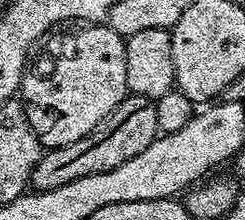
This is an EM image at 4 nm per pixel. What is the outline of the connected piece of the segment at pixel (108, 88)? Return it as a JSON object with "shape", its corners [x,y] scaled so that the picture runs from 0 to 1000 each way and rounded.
{"shape":[[[331,114],[298,136],[314,141],[237,177],[204,173],[200,218],[184,232],[200,268],[167,268],[151,291],[139,282],[86,355],[78,445],[102,477],[102,527],[184,677],[290,659],[322,641],[322,623],[355,623],[355,605],[384,595],[518,427],[518,241],[498,159],[457,141],[441,114]]]}

